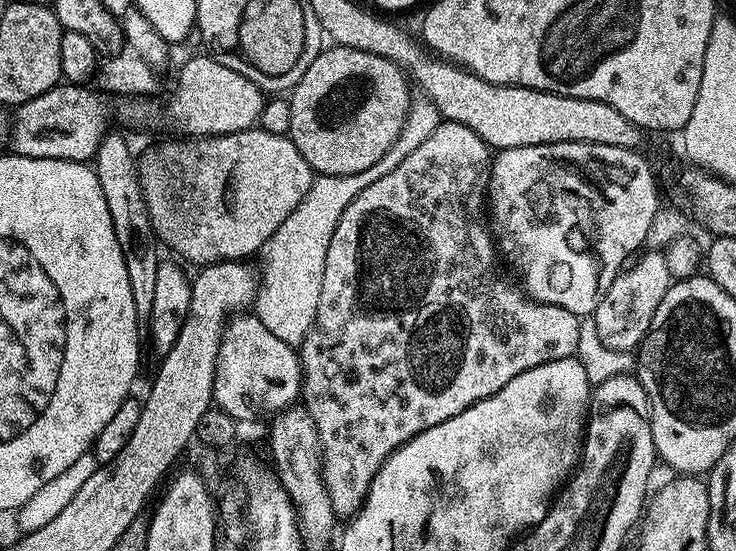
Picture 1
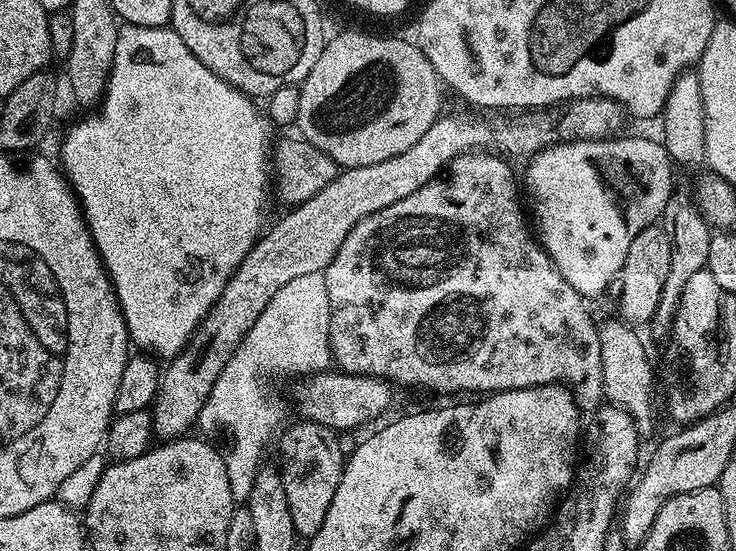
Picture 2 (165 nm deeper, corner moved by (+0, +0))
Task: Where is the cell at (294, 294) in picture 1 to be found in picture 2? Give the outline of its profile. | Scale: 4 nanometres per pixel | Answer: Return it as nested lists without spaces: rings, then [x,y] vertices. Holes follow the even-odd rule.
[[[323,272],[306,274],[303,278],[294,278],[294,282],[286,282],[270,302],[266,302],[266,310],[262,310],[259,324],[250,326],[246,338],[234,350],[230,362],[222,366],[222,374],[218,374],[218,382],[214,382],[214,390],[210,390],[210,398],[206,398],[206,406],[202,413],[202,424],[208,428],[228,428],[228,452],[223,455],[228,466],[230,478],[230,494],[233,501],[247,501],[255,478],[262,469],[260,459],[264,456],[264,447],[276,427],[285,423],[284,400],[276,389],[276,380],[283,376],[304,376],[311,378],[333,367],[332,347],[330,346],[330,294],[326,294],[326,278]]]

